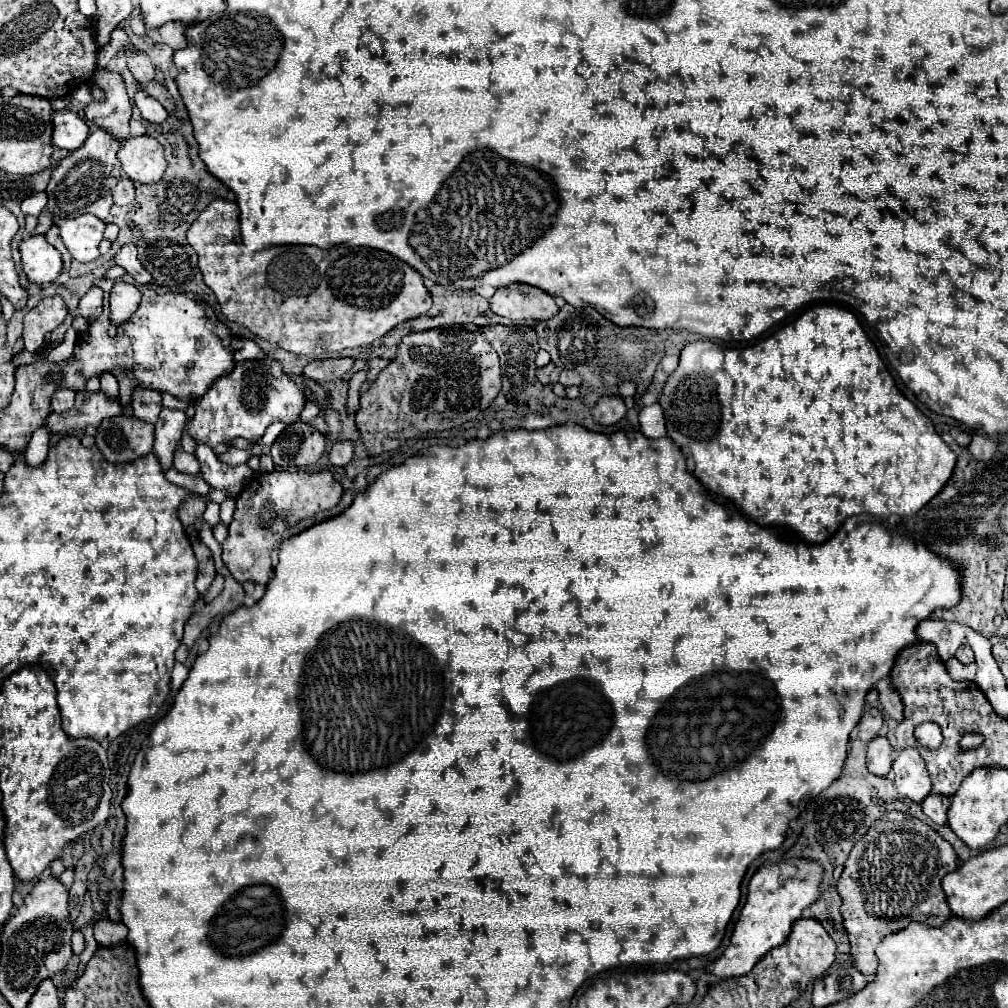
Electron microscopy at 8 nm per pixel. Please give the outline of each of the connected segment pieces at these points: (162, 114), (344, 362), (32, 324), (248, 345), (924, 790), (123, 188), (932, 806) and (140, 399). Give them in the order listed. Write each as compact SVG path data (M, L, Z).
M139 89L135 93L133 101L135 101L135 107L139 109L139 113L141 113L143 119L147 119L151 123L163 123L167 119L167 111L163 109L163 105L157 99L153 99L151 95L147 95L145 91Z
M325 359L325 361L311 361L305 367L305 377L325 383L325 381L335 381L343 377L353 365L353 359Z
M47 295L39 301L37 307L33 307L23 323L25 323L25 331L23 331L23 341L25 341L25 349L35 353L43 347L45 335L51 333L55 327L59 327L65 317L67 317L69 309L63 301L63 297L59 295Z
M245 339L243 347L241 347L241 357L243 357L243 361L247 361L247 359L265 359L265 353L253 341Z
M915 749L899 751L899 757L893 763L893 783L899 795L915 803L921 803L931 793L931 781L919 751Z
M121 177L117 181L117 185L113 187L113 201L115 201L115 205L131 203L133 195L135 195L135 183L131 179L127 179L127 177Z
M929 795L923 803L923 813L927 813L927 817L937 823L937 825L945 825L947 823L947 809L949 809L949 797L943 795Z
M137 389L133 393L133 415L141 421L147 423L155 423L155 419L159 417L161 411L161 395L157 391L141 391Z

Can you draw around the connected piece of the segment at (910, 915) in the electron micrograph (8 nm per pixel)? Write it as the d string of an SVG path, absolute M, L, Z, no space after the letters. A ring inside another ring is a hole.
M893 811L869 827L867 835L851 849L837 883L843 899L841 917L849 935L849 953L863 975L875 975L875 947L883 937L905 929L913 921L939 927L951 917L941 879L955 869L957 855L953 847L937 831L911 815ZM889 861L897 861L891 863L891 877Z

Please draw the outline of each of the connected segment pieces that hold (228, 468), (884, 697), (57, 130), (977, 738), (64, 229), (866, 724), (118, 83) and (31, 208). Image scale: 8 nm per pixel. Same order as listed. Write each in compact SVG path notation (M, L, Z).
M199 443L197 453L195 453L199 465L201 465L201 475L209 483L211 489L223 489L227 497L237 499L239 491L247 487L253 479L253 471L247 465L225 465L217 459L211 447Z
M881 679L877 683L877 691L879 691L879 703L883 705L883 709L895 721L903 721L903 703L899 703L899 695L895 695L895 687L891 687L891 679Z
M69 109L53 113L51 123L53 123L51 141L55 147L61 147L65 151L79 149L89 135L87 123L75 111L69 111Z
M965 733L959 739L961 749L973 749L973 747L979 747L981 743L983 743L983 735L979 735L979 733Z
M81 215L75 219L53 217L53 225L59 227L61 239L77 261L95 261L99 257L99 243L103 239L105 223L95 215Z
M869 707L859 721L859 739L865 743L875 739L883 727L883 721L885 721L883 711L877 707Z
M107 69L95 71L95 83L103 87L105 101L89 103L85 107L85 117L95 127L111 133L113 139L125 141L129 137L129 119L131 119L131 103L123 85L121 75L111 73Z
M35 193L21 203L21 211L25 215L35 215L37 217L45 209L45 205L47 205L47 195L45 193Z

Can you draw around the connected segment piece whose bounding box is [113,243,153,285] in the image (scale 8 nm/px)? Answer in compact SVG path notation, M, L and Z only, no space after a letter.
M133 243L123 245L123 247L115 253L113 261L115 261L115 265L123 267L123 269L125 269L137 283L141 283L141 285L151 283L153 277L151 277L151 275L143 269L143 265L139 263L139 259L137 259L137 247L135 247Z

